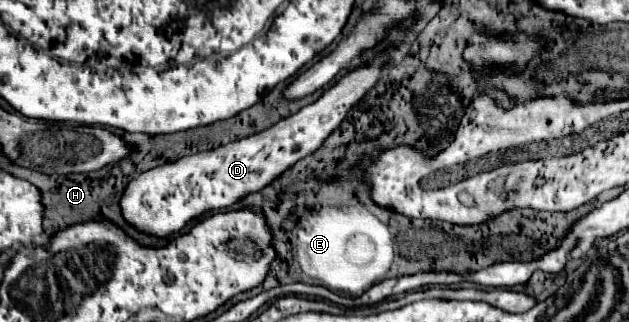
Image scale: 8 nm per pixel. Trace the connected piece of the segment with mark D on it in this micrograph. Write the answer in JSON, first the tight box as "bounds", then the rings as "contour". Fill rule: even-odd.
{"bounds":[121,57,385,237],"contour":[[[379,57],[367,67],[349,71],[315,103],[303,107],[299,113],[287,119],[281,119],[263,133],[233,141],[213,151],[181,157],[173,163],[141,173],[127,185],[121,197],[123,217],[147,235],[167,237],[181,231],[185,223],[197,215],[213,209],[225,211],[247,193],[267,187],[271,181],[275,181],[275,177],[279,177],[279,173],[283,173],[283,169],[291,167],[295,161],[307,157],[307,153],[313,153],[319,149],[319,145],[323,145],[335,125],[345,119],[347,111],[357,105],[357,101],[371,91],[373,85],[377,85],[383,63],[385,59]]]}

